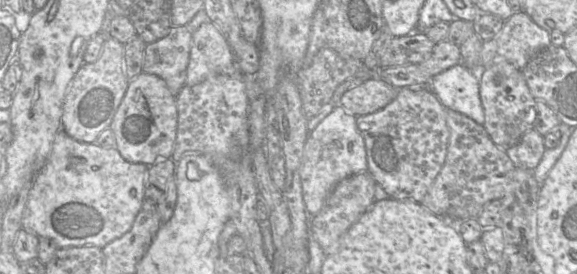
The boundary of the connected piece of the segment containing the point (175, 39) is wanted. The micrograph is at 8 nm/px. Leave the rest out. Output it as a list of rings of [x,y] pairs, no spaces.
[[[172,26],[168,35],[145,48],[143,72],[162,78],[175,97],[185,85],[191,36],[185,26]]]

